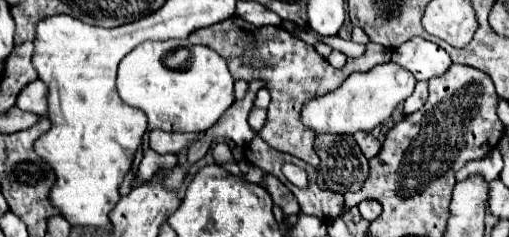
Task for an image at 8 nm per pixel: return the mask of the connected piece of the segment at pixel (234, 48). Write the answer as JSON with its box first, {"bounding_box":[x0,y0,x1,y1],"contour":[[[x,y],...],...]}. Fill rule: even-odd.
{"bounding_box":[187,17,391,189],"contour":[[[231,17],[223,23],[199,29],[195,33],[191,33],[187,37],[191,43],[199,43],[205,47],[211,47],[213,51],[217,51],[229,65],[229,71],[235,79],[251,79],[251,75],[263,75],[263,79],[267,79],[267,89],[271,93],[271,105],[269,105],[269,117],[265,127],[259,131],[261,139],[267,141],[273,149],[281,151],[281,153],[289,153],[295,155],[299,159],[303,159],[305,163],[309,163],[311,167],[315,167],[317,171],[317,185],[321,189],[327,189],[323,177],[321,177],[321,169],[319,169],[319,157],[313,151],[313,141],[315,141],[315,133],[313,131],[303,131],[303,125],[299,123],[299,111],[303,107],[303,103],[307,103],[307,99],[315,99],[323,93],[329,93],[333,89],[337,89],[351,73],[355,71],[371,71],[375,65],[379,63],[387,63],[391,61],[391,51],[383,49],[383,45],[377,43],[369,43],[367,45],[367,53],[357,57],[357,59],[347,59],[343,69],[333,69],[327,59],[323,59],[313,45],[307,45],[305,41],[301,41],[299,37],[295,37],[293,33],[281,29],[281,27],[261,27],[261,29],[249,29],[249,23],[239,19],[239,17]],[[253,49],[259,51],[261,57],[251,57]],[[267,71],[273,71],[275,77],[269,77]]]}

